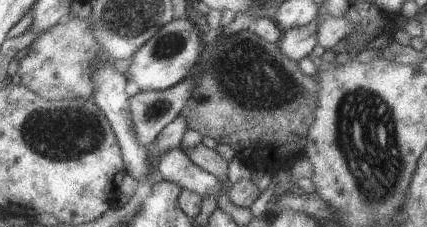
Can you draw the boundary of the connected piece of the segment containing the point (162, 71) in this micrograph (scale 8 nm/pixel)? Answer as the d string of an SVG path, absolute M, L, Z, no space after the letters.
M174 18L138 48L129 60L124 76L140 91L162 90L186 78L204 50L205 44L197 24L188 18Z

